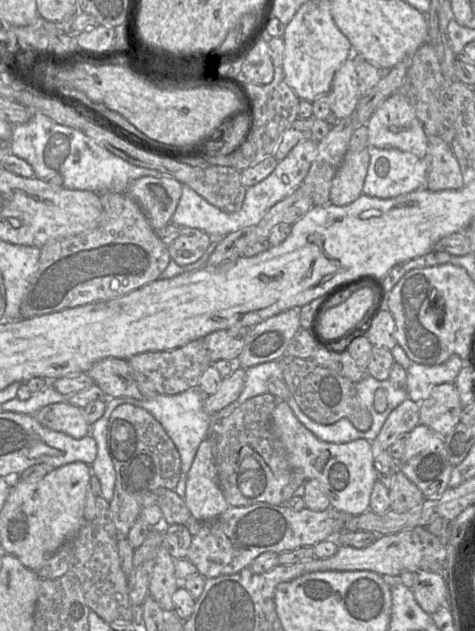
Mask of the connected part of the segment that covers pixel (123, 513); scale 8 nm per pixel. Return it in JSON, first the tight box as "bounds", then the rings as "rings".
{"bounds":[107,404,181,541],"rings":[[[132,404],[119,405],[107,425],[107,448],[114,464],[116,479],[109,508],[118,541],[139,518],[142,500],[159,488],[174,490],[181,475],[181,459],[173,441],[162,425],[145,409]]]}

